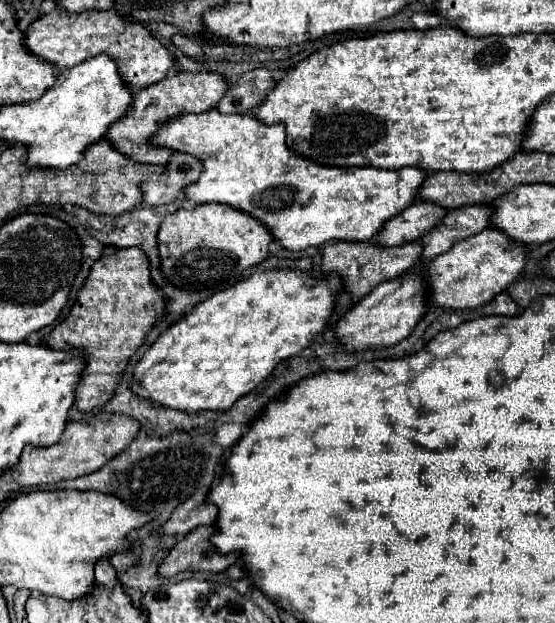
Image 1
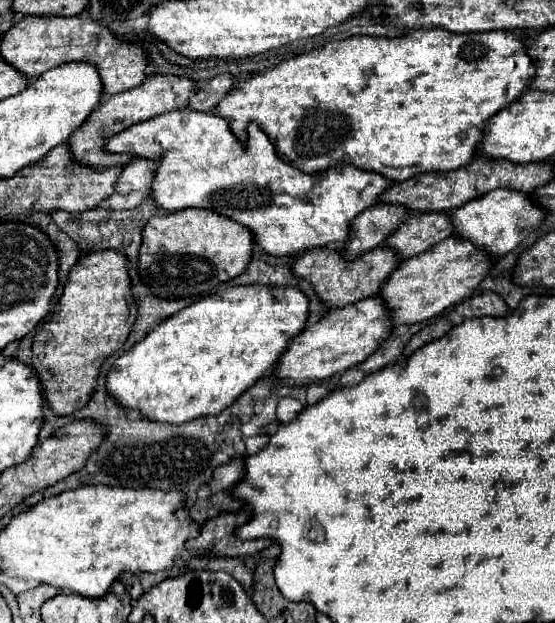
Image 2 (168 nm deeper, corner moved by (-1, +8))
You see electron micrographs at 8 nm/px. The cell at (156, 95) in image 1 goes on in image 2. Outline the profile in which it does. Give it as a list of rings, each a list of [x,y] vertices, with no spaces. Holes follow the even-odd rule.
[[[154,74],[154,76],[148,76],[140,86],[136,86],[132,90],[126,90],[126,92],[120,92],[120,94],[114,94],[114,96],[106,96],[100,102],[100,108],[94,108],[92,116],[88,116],[88,120],[80,128],[76,128],[76,132],[68,138],[68,146],[70,146],[74,160],[80,162],[82,166],[98,168],[98,170],[110,168],[110,166],[124,166],[124,164],[132,162],[132,156],[128,156],[128,154],[108,154],[108,152],[104,152],[102,150],[104,144],[114,134],[130,128],[132,124],[138,124],[142,120],[158,116],[160,110],[182,110],[188,104],[188,100],[192,98],[192,94],[196,92],[194,86],[196,84],[188,78]]]

